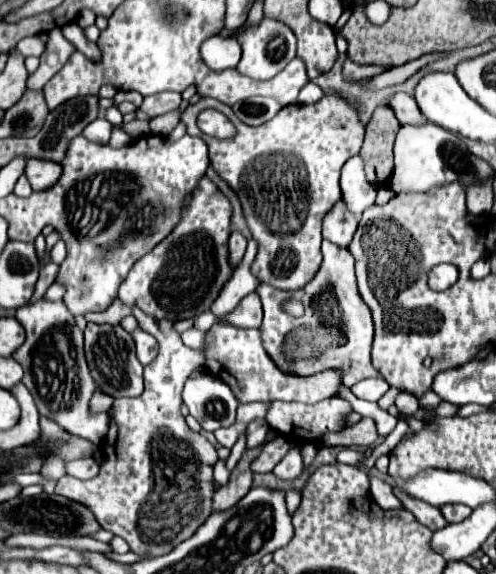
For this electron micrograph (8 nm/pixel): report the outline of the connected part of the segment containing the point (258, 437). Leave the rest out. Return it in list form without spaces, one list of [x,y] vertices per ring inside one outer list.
[[[265,419],[253,420],[248,425],[248,430],[246,431],[246,450],[255,448],[263,443],[268,432],[268,426]]]

